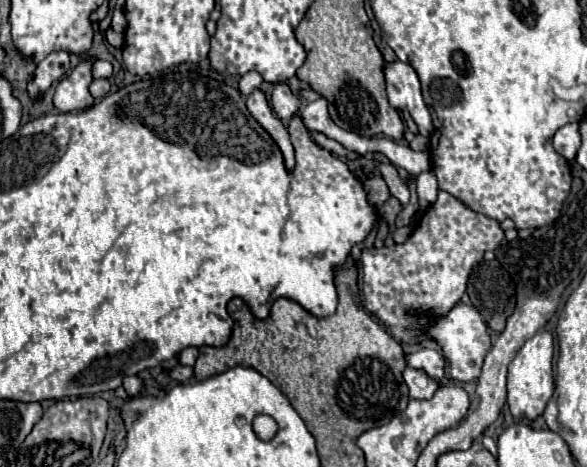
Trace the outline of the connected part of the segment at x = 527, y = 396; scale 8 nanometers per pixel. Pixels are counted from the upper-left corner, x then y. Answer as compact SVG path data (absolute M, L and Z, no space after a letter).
M538 331L538 335L530 337L514 361L508 367L508 407L512 417L516 419L536 419L542 415L548 399L554 391L554 375L552 375L552 353L554 341L548 331Z

